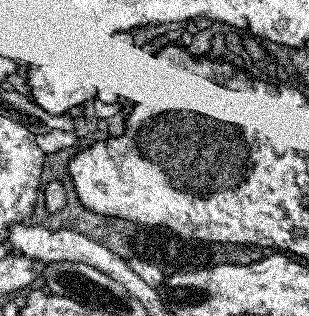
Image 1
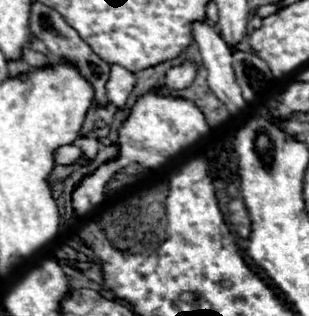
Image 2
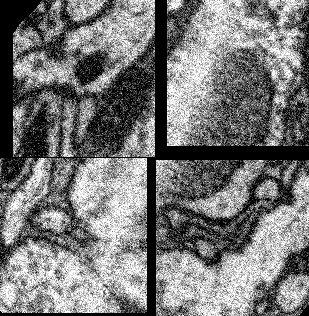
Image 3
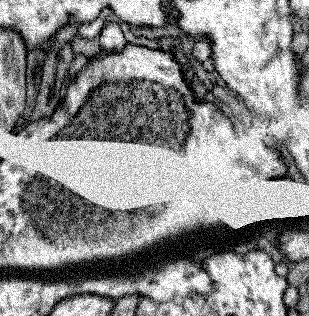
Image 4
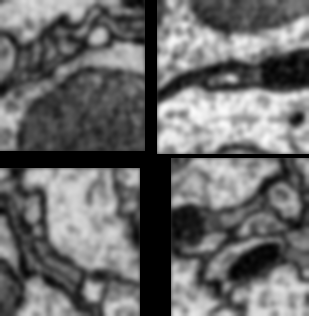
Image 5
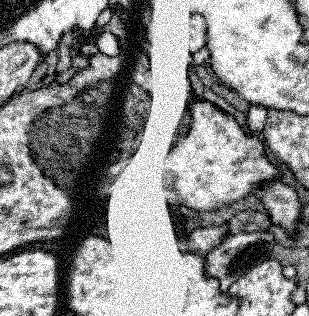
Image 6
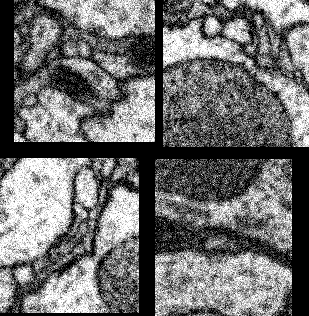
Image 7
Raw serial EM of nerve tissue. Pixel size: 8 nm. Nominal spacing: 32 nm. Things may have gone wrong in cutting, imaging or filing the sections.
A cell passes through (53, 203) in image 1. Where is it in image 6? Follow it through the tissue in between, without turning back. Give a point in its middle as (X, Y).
(282, 202)

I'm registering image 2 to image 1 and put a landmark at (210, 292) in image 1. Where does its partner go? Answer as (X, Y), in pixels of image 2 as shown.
(270, 181)

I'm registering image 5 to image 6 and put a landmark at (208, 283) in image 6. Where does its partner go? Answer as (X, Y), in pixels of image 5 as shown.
(210, 282)

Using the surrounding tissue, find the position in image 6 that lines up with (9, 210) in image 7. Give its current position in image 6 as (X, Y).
(287, 54)

